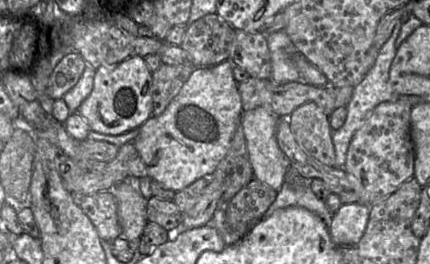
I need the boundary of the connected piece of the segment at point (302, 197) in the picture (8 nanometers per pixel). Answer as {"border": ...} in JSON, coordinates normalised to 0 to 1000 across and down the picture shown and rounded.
{"border":[[[702,678],[698,693],[660,689],[612,830],[628,822],[647,792],[674,780],[705,784],[742,818],[763,860],[770,852],[777,807],[763,792],[753,754],[733,739],[709,678]]]}

